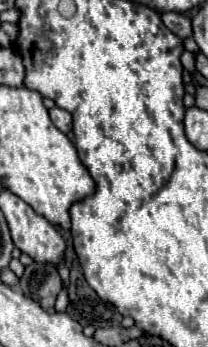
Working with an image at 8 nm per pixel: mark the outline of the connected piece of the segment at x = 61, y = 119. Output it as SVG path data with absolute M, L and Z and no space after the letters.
M54 106L54 108L50 108L50 118L52 118L54 126L58 130L62 130L64 134L68 134L72 130L72 116L68 114L68 110Z

